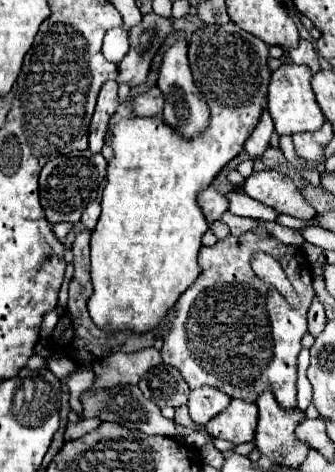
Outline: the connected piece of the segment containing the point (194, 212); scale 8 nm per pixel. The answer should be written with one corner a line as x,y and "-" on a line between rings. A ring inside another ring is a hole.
236,23
200,25
188,43
188,61
192,77
202,97
210,107
210,125
196,137
184,137
162,117
132,117
120,119
112,127
114,157
106,167
106,187
102,193
102,215
92,231
92,285
94,295
88,299
92,321
100,329
134,329
146,333
154,329
178,297
196,281
200,265
196,263
202,247
202,235
208,231
208,221
198,207
198,193
212,185
214,177
238,153
242,153
246,139
258,125
268,93
270,45
256,35
244,31

